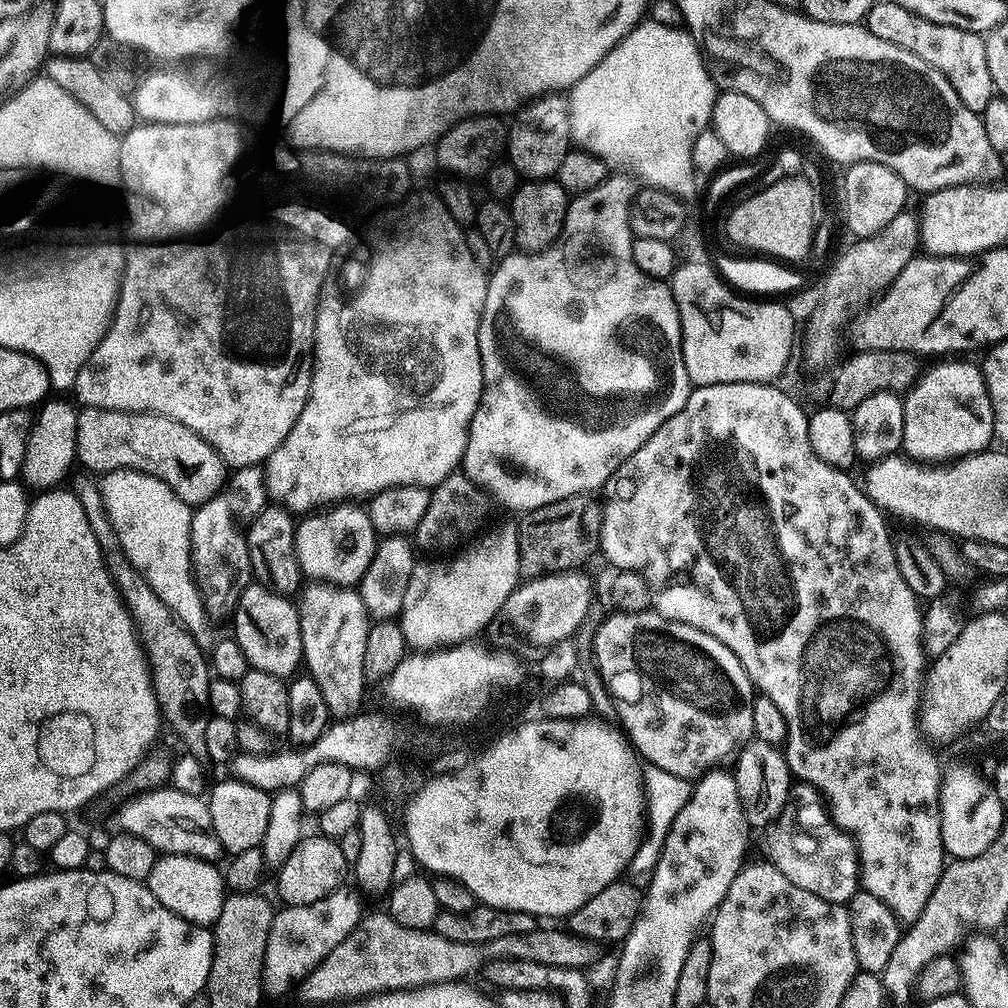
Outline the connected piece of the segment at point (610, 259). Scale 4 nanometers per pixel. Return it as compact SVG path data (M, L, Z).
M612 174L609 175L607 180L602 182L602 186L594 186L594 190L590 190L586 194L575 197L568 205L568 213L564 219L564 225L560 231L560 236L549 248L544 248L540 252L525 252L523 254L513 254L503 257L503 259L492 268L488 276L485 308L481 312L480 328L477 330L482 374L484 375L484 389L482 390L482 398L480 399L478 410L474 414L474 418L468 427L468 441L464 447L462 471L464 471L477 486L483 488L495 503L497 500L498 503L505 504L506 507L513 508L514 511L520 512L519 514L527 514L533 512L535 508L550 506L550 502L558 502L562 498L592 494L597 490L603 489L604 484L614 474L614 470L618 465L626 458L630 458L630 454L634 454L634 450L638 450L638 446L642 446L647 442L650 438L650 434L654 434L654 430L658 430L658 426L662 426L662 422L666 422L671 416L678 414L682 410L682 406L688 397L690 385L688 382L688 375L686 374L686 362L682 358L680 319L678 318L678 306L672 297L672 289L665 281L650 278L646 274L642 274L642 270L638 270L638 266L634 266L634 256L632 254L632 241L634 237L628 222L628 207L632 204L634 195L634 187L632 188L631 183L633 184L633 181L629 179L627 175Z

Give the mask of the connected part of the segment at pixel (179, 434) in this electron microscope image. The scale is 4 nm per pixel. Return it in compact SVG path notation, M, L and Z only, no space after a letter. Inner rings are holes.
M81 407L76 413L78 430L76 431L76 459L92 474L112 472L115 468L132 468L136 472L145 472L170 486L182 502L199 506L210 498L221 495L226 488L226 465L223 458L190 426L182 426L182 422L174 422L174 418L159 416L153 412L119 412L118 410L102 410L101 408Z

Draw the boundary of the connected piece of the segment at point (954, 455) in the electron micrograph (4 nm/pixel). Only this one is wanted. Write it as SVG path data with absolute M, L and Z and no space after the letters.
M948 358L945 364L938 364L912 385L910 391L903 397L904 402L904 443L903 451L917 462L927 462L932 466L940 466L945 462L963 460L976 452L985 451L988 443L993 443L996 423L994 410L990 402L988 387L984 381L984 373L972 364L963 364L963 359Z

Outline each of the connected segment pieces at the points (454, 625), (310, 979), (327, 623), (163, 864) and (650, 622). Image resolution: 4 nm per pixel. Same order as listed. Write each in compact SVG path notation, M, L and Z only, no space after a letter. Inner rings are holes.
M513 523L490 528L451 558L424 558L428 560L421 559L416 563L410 574L410 586L406 586L406 598L402 598L402 610L398 617L404 643L409 649L441 650L471 641L472 635L479 628L487 629L491 625L492 619L502 610L506 598L510 598L510 594L521 583L519 527Z
M387 911L372 912L361 915L358 926L322 958L320 965L310 973L305 980L300 981L298 993L308 1004L326 1004L330 1000L346 1002L365 996L372 996L378 992L396 992L405 988L421 988L426 984L444 984L447 980L468 978L468 975L479 967L475 949L462 942L450 942L442 938L434 930L410 930L410 926L402 926L394 922L394 918Z
M308 587L303 589L299 597L301 600L298 600L303 663L306 665L307 675L311 676L314 682L318 682L322 698L326 698L329 717L333 721L345 721L361 711L360 703L364 700L364 655L370 617L359 591L351 587Z
M164 854L154 862L154 870L150 870L146 883L150 894L154 894L154 898L158 898L158 902L178 918L191 924L212 926L218 914L222 914L226 895L223 871L216 867L211 860Z
M651 610L626 613L613 611L613 616L608 616L604 621L599 621L596 636L593 638L593 654L596 658L597 668L602 676L602 682L605 684L612 699L621 705L628 704L628 713L624 716L623 731L626 733L633 749L647 763L666 770L674 776L680 777L681 780L689 782L695 781L697 778L721 767L720 764L724 759L735 757L745 744L753 739L754 728L754 685L752 679L746 674L746 670L742 666L742 662L738 662L738 658L734 654L734 650L730 650L722 642L718 642L718 638L714 638L710 634L706 634L702 630L698 630L694 626L686 626L682 622L674 622L670 618L666 618L662 614Z

